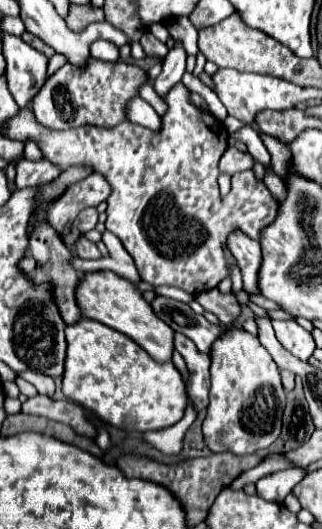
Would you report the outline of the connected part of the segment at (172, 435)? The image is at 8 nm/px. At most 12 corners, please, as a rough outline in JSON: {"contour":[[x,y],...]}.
{"contour":[[189,405],[177,425],[145,433],[145,441],[163,453],[179,453],[183,435],[197,409]]}

